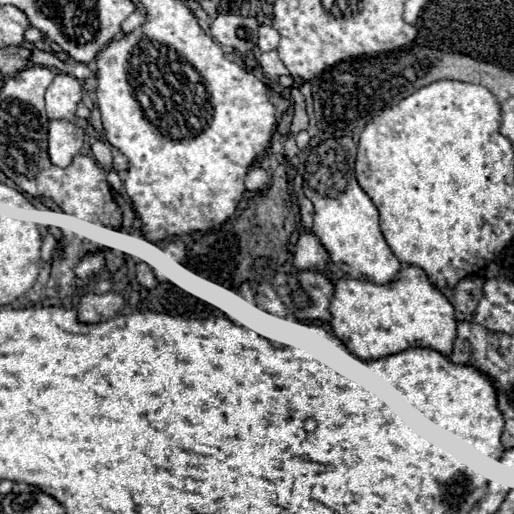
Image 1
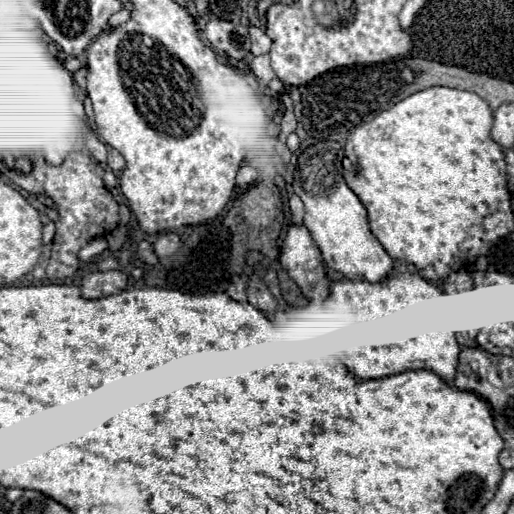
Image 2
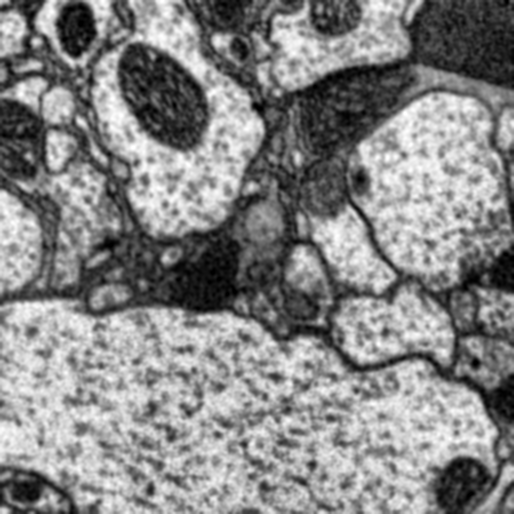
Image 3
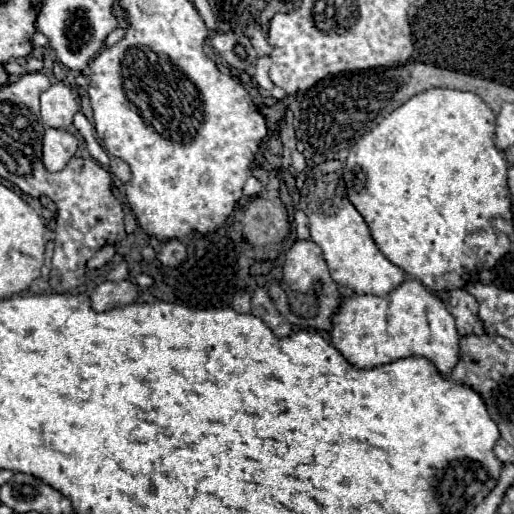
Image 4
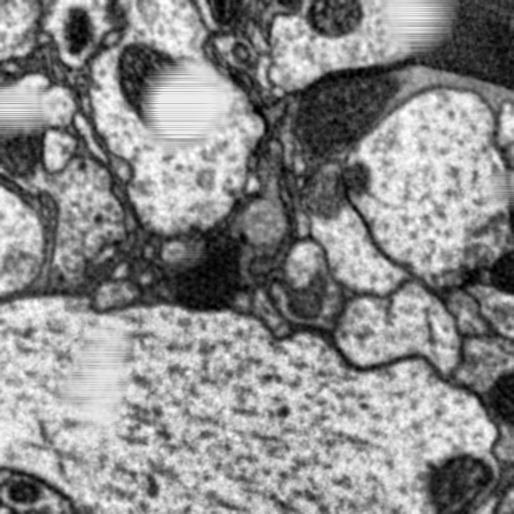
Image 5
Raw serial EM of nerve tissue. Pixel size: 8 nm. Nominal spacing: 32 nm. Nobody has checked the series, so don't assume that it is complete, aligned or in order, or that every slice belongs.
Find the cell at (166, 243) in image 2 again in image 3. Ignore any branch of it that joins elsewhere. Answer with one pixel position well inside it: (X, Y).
(172, 255)

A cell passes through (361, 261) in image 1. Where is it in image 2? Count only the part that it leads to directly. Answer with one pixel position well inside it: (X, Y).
(335, 217)

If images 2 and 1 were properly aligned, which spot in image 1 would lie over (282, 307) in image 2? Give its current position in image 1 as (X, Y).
(290, 308)

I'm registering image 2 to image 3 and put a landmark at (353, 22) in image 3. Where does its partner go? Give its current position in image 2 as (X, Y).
(352, 19)

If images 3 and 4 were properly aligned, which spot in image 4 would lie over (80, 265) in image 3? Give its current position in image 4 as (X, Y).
(80, 265)

